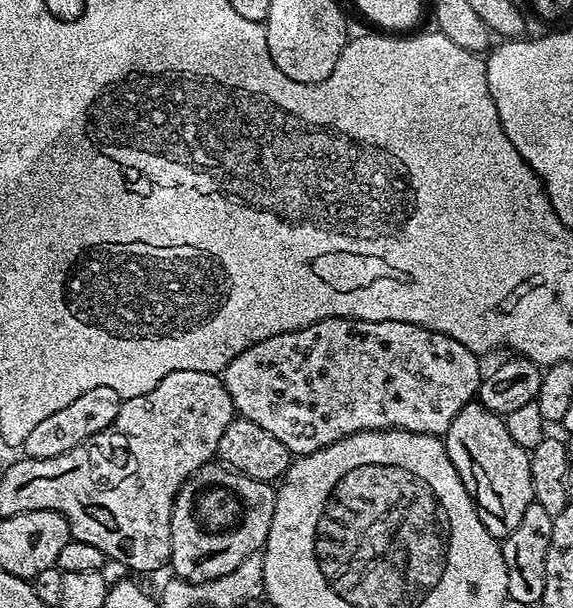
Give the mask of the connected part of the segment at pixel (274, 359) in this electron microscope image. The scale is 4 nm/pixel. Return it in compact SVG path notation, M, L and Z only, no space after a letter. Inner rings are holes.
M337 316L321 320L312 326L304 326L300 330L281 332L272 338L264 338L264 342L256 342L252 346L248 346L248 350L236 354L236 358L232 358L232 362L228 362L221 377L234 403L235 413L241 419L256 422L256 426L268 430L268 434L272 434L272 438L284 442L286 449L295 457L299 457L312 454L316 450L342 439L343 436L351 436L357 432L371 432L377 428L403 428L406 432L419 432L420 434L441 437L448 430L452 418L456 418L456 414L460 414L462 407L471 403L478 395L478 387L484 375L484 368L478 365L478 360L479 357L476 353L468 350L468 346L460 346L460 342L456 342L456 338L421 328L415 324L388 322L387 320L368 322L367 320L352 320L345 316Z

